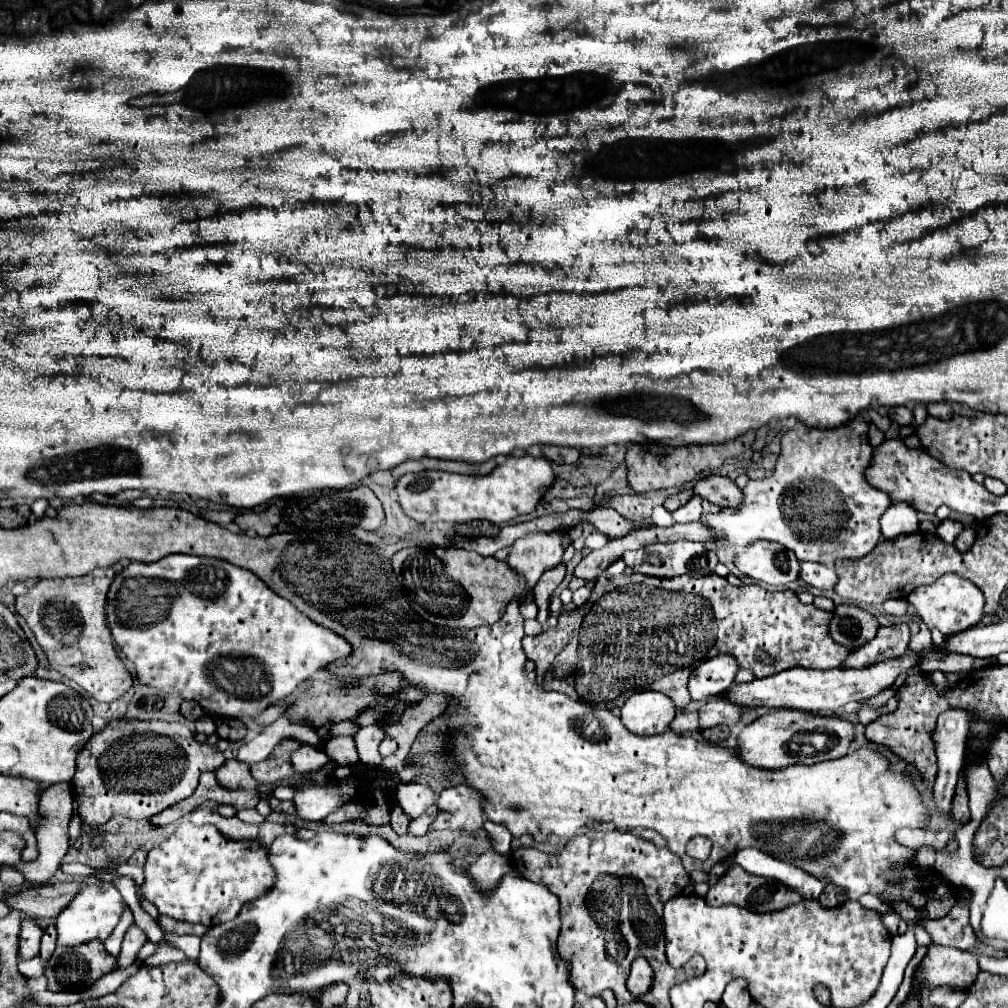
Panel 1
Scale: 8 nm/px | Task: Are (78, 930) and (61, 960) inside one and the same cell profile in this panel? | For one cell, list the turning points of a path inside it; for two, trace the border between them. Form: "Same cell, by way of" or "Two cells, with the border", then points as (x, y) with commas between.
Two cells, with the border (58, 946), (62, 945), (65, 947), (74, 947), (86, 942), (91, 942), (92, 940), (101, 940), (104, 943)

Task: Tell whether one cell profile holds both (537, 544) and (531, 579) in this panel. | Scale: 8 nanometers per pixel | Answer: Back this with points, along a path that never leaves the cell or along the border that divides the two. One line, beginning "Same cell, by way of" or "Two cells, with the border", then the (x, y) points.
Same cell, by way of (533, 575)

